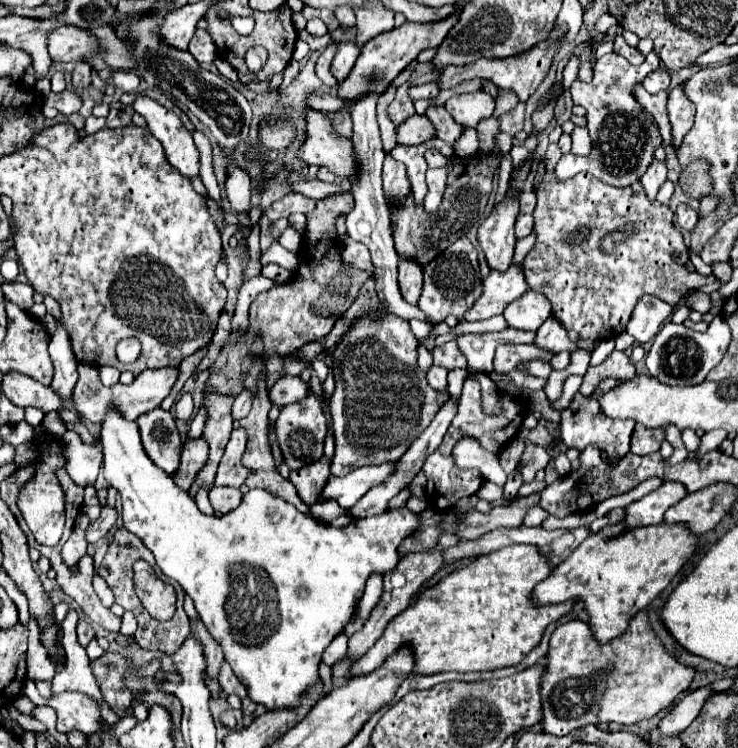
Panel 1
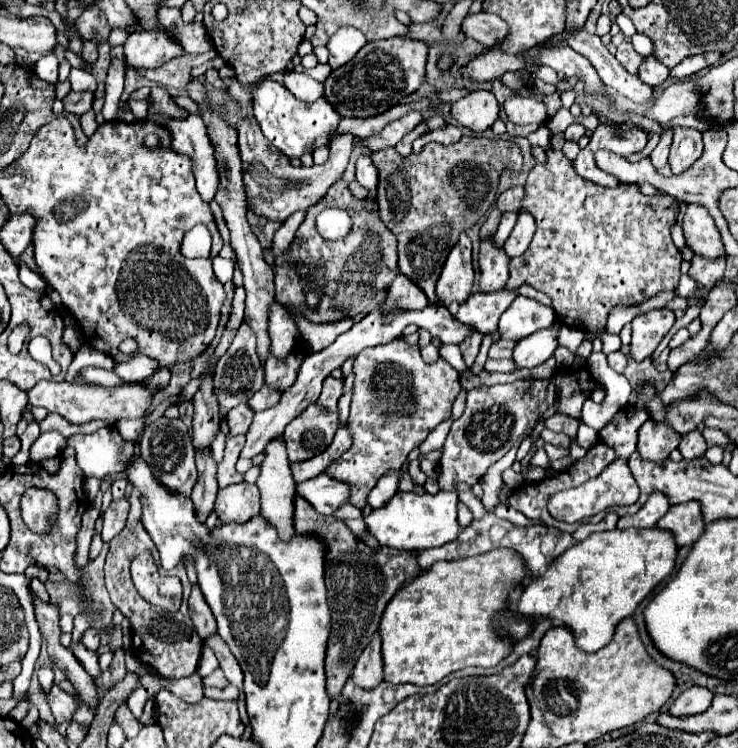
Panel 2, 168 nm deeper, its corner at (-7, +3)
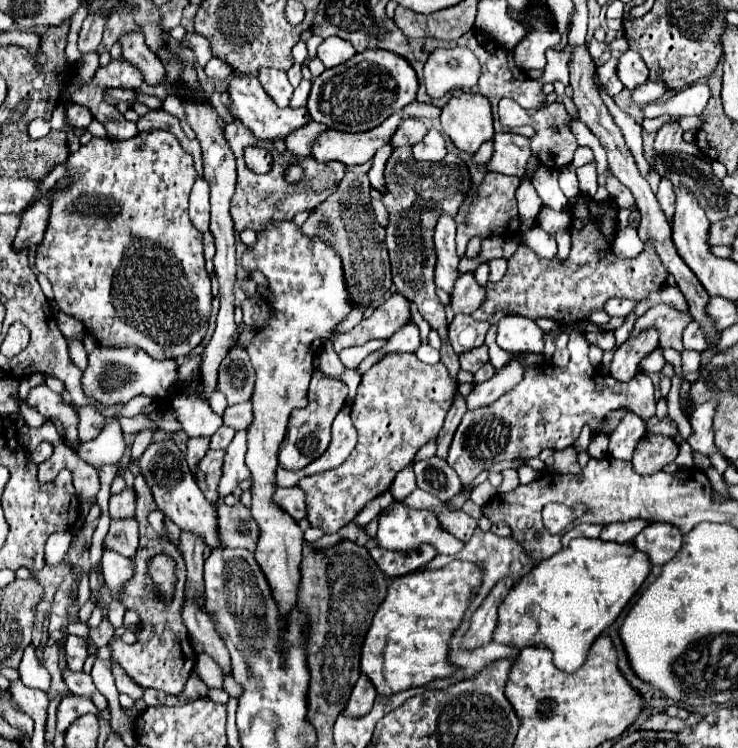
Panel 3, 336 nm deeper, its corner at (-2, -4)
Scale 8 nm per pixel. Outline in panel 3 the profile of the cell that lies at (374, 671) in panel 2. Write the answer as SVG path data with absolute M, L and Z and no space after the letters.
M360 677L356 687L352 689L352 695L350 695L350 701L344 709L344 715L352 717L352 719L368 715L372 711L374 699L376 699L376 691L374 691L372 683L368 683L364 677Z

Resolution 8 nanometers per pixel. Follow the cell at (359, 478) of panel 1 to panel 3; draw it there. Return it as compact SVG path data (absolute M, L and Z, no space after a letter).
M276 487L272 501L286 511L288 515L292 515L292 519L304 519L306 517L306 507L304 507L304 491L300 491L298 487L290 487L290 489L282 489Z

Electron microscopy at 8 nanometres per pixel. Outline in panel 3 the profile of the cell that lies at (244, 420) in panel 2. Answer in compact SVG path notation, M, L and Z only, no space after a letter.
M222 425L214 435L212 435L212 441L210 441L210 449L226 449L232 441L236 431L232 431L232 427L226 427Z

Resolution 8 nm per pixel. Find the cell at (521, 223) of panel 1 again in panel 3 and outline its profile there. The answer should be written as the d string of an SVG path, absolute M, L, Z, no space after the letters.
M492 259L488 265L490 265L490 281L492 283L500 281L506 273L506 259Z

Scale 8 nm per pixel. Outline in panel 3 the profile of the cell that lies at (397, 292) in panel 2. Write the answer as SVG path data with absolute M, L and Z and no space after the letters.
M394 293L378 309L374 309L370 319L362 319L350 331L336 333L332 337L334 351L340 353L346 347L364 345L370 339L388 339L394 331L398 331L408 321L410 321L408 303L406 303L406 299L400 293Z

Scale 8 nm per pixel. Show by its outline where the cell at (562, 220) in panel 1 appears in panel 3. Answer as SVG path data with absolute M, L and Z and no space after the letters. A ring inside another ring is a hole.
M580 195L572 207L572 251L566 263L558 259L540 259L530 247L520 243L518 251L508 259L508 271L498 283L486 285L486 301L480 309L472 313L476 321L488 319L500 309L514 309L518 315L538 319L550 317L558 325L566 327L570 323L584 321L592 309L602 309L610 297L626 297L640 301L652 291L658 291L666 283L668 271L660 263L652 243L646 243L646 249L634 259L618 259L612 253L612 241L616 235L616 215L618 207L614 201L594 203L590 197ZM606 251L606 259L598 259L598 253Z

